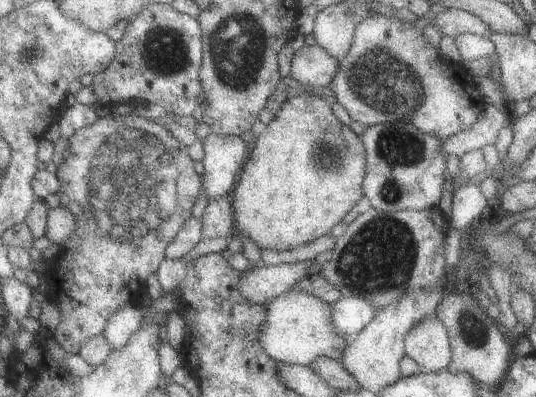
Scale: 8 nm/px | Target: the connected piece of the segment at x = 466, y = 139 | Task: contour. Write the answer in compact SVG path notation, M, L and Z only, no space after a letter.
M484 103L481 116L477 116L477 121L469 128L441 141L441 150L445 155L454 155L460 158L474 149L493 146L499 130L510 126L511 121L512 117L508 111L497 110L495 106Z

